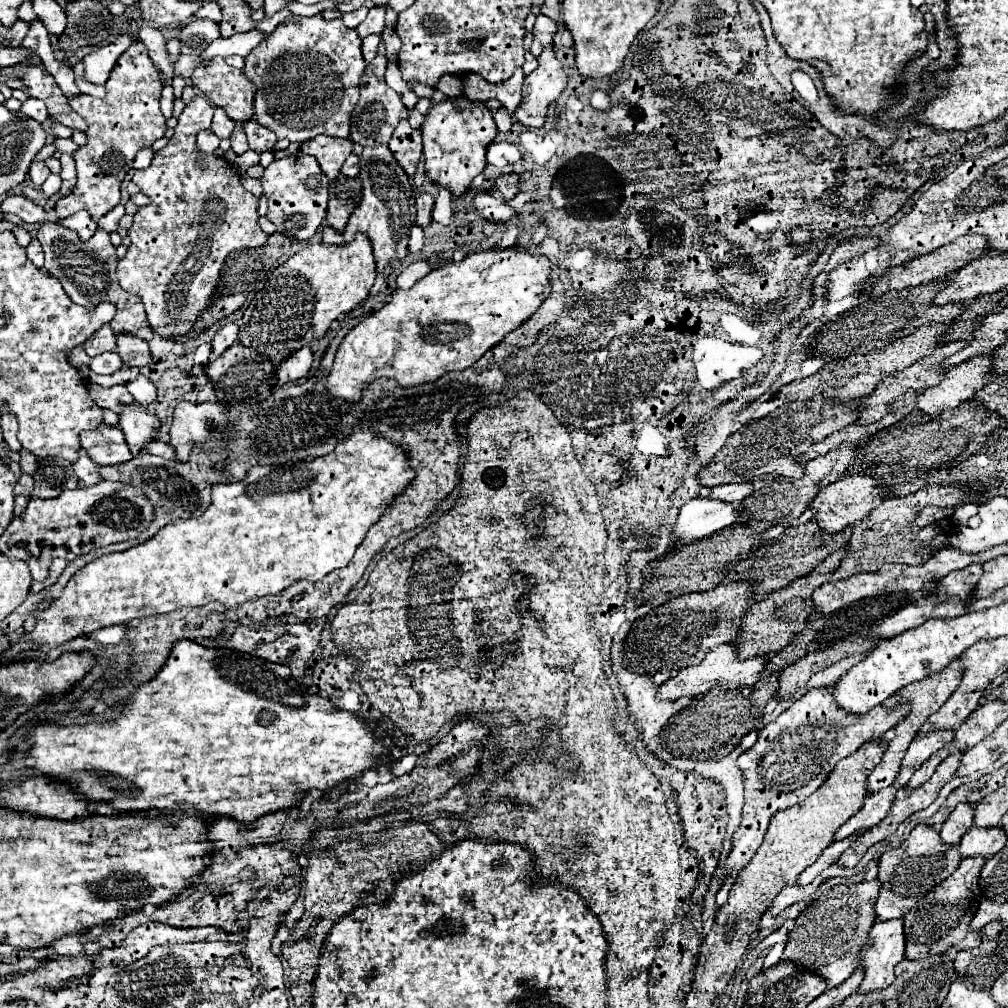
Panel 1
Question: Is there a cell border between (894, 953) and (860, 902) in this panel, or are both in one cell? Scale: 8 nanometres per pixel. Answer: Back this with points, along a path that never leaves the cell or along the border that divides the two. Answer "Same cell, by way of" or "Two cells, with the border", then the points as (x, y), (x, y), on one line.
Two cells, with the border (859, 968), (859, 952), (862, 950), (862, 945), (866, 945), (868, 942), (868, 933), (871, 931), (872, 925), (877, 921)

